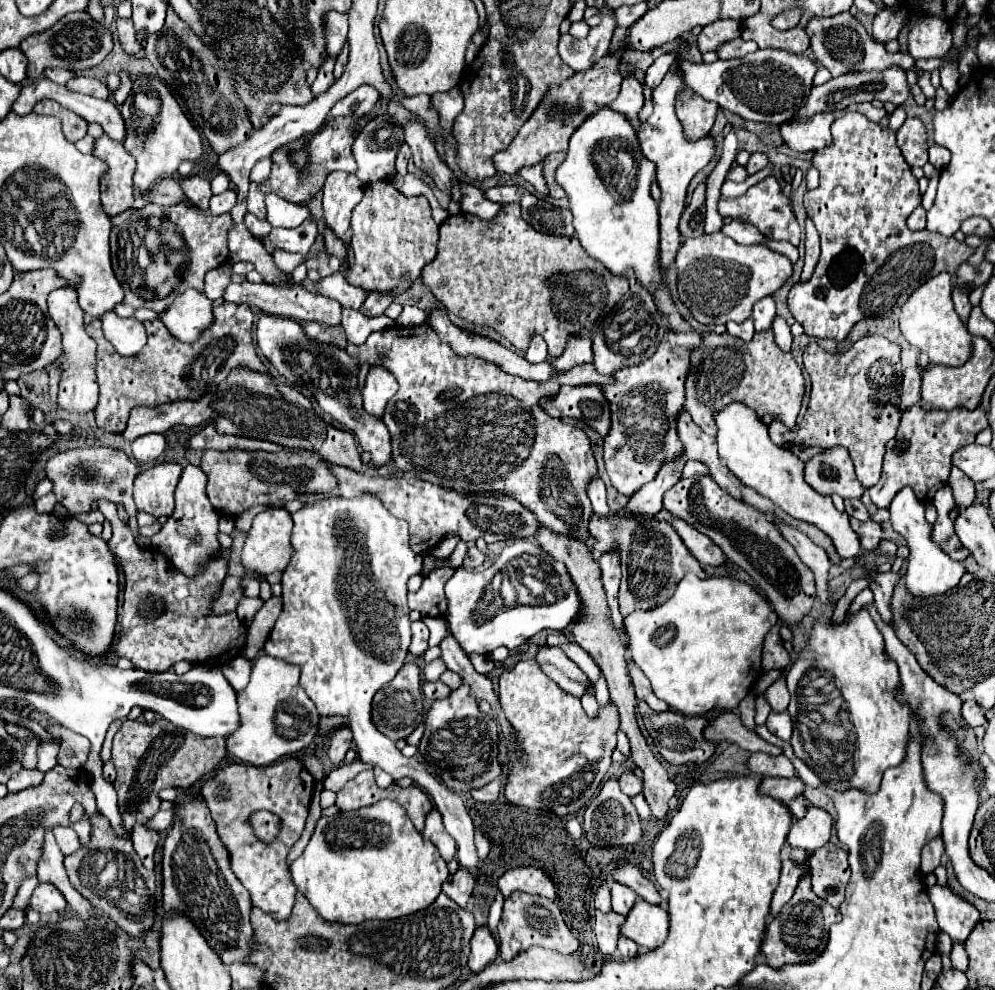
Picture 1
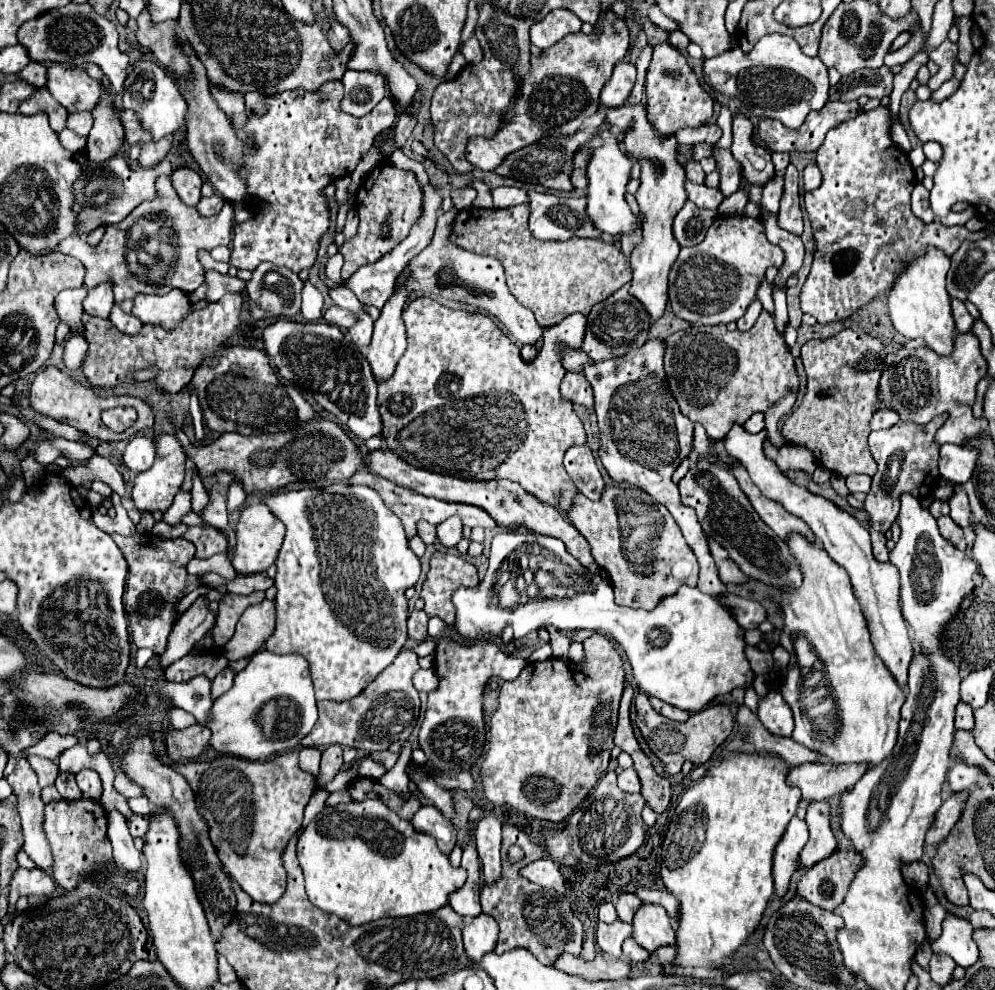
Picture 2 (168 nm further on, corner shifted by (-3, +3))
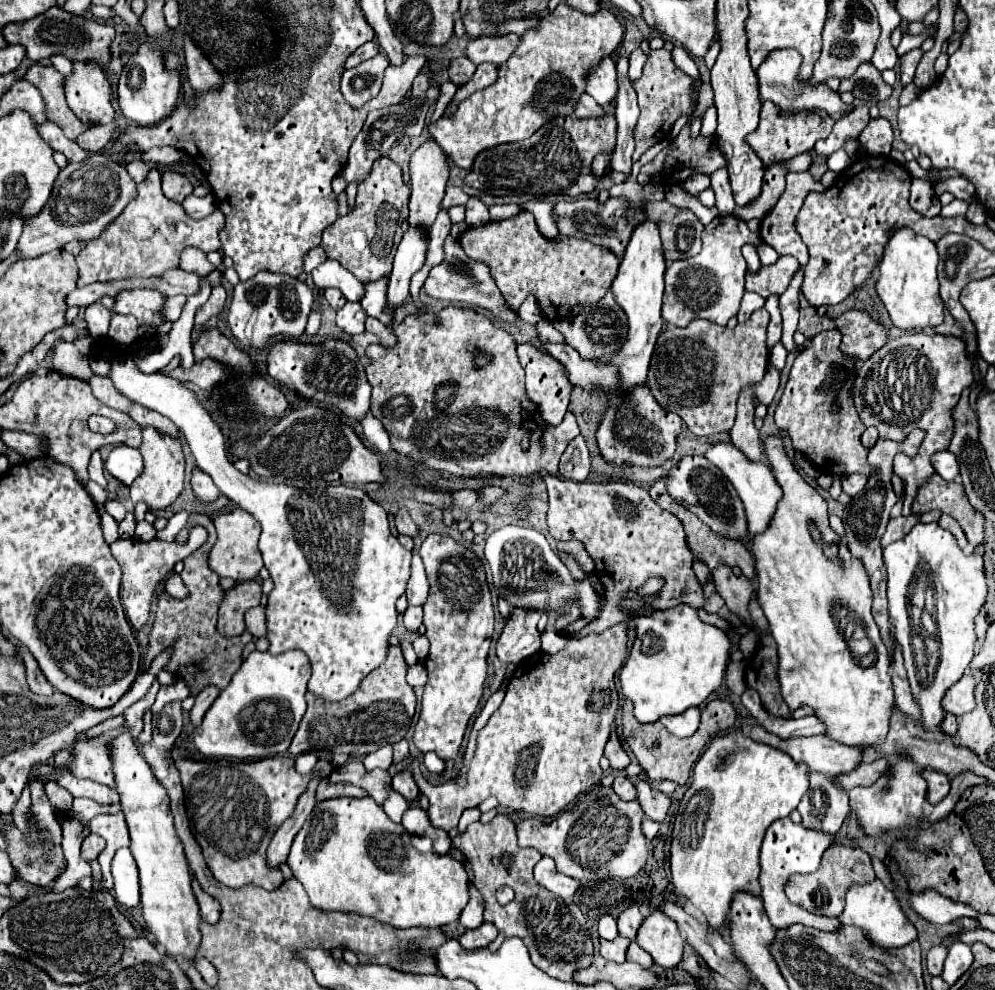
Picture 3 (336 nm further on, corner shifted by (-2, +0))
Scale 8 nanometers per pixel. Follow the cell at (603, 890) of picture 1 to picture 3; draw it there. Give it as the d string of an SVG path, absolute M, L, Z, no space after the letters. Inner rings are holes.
M602 915L598 927L600 927L600 937L604 937L604 939L614 939L614 937L618 937L616 919L614 919L612 915Z

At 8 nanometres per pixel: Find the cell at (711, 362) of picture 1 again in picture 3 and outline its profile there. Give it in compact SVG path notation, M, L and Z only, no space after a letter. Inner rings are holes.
M758 309L744 325L736 325L734 329L696 319L684 329L662 331L648 371L656 401L664 409L680 415L688 429L698 437L730 431L742 389L760 383L766 375L770 363L766 345L768 323L768 311Z

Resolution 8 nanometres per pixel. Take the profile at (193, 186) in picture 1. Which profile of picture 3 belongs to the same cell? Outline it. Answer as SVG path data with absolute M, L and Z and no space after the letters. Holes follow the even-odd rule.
M164 171L162 173L162 191L168 199L172 199L176 203L182 203L188 195L192 195L194 187L186 179L186 175L182 175L178 171Z

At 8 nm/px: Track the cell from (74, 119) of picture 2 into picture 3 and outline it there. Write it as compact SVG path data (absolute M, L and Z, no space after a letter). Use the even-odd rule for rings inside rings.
M110 123L110 125L102 125L102 127L94 127L94 129L86 129L78 139L76 143L84 149L88 149L90 153L96 153L96 151L102 151L108 147L112 135L114 135L114 129L116 125Z

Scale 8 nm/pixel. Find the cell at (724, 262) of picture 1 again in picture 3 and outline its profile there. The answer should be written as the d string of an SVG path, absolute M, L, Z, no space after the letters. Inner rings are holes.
M718 215L702 233L702 251L690 259L672 261L666 269L666 291L662 317L672 327L684 327L694 319L708 319L718 325L726 325L728 319L738 315L746 263L742 257L742 245L760 247L762 239L758 233L750 231L746 221L734 215Z

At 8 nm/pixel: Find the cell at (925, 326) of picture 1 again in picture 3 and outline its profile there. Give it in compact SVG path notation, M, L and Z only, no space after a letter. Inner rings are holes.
M898 229L890 243L886 245L882 263L878 265L878 283L876 283L876 291L878 297L882 299L884 307L888 309L888 315L892 319L892 323L902 329L902 331L922 331L926 327L934 329L936 325L940 325L944 321L944 305L938 293L938 263L940 263L940 255L938 255L938 247L936 243L932 243L930 239L916 235L912 229Z

